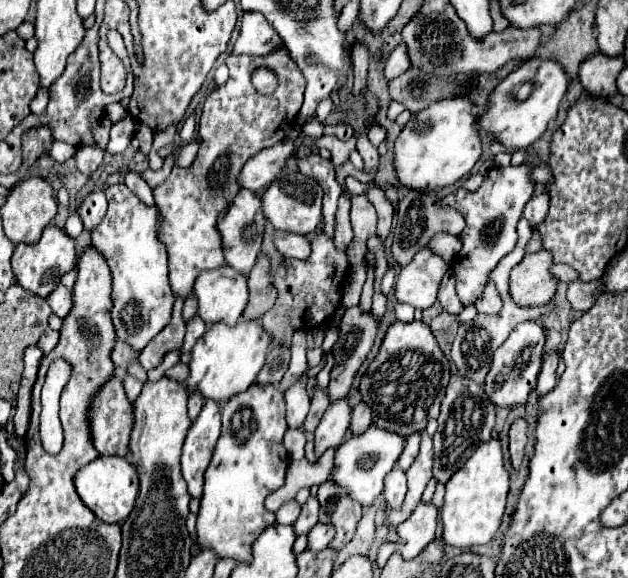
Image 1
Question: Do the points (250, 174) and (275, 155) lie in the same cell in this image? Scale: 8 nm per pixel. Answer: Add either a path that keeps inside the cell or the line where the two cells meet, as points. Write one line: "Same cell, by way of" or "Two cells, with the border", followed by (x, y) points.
Same cell, by way of (249, 172)

